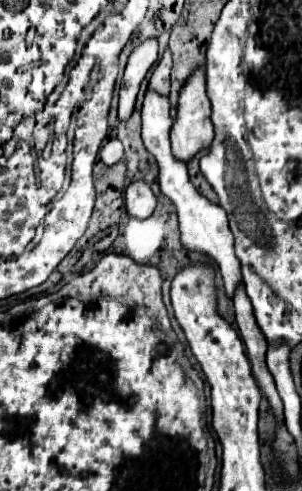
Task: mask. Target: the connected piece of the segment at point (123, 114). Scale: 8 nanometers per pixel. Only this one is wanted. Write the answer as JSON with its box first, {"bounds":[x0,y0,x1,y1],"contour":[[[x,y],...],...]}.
{"bounds":[118,40,158,122],"contour":[[[146,40],[132,50],[128,64],[126,64],[124,78],[122,78],[122,88],[120,88],[118,122],[126,122],[132,116],[140,84],[146,78],[150,66],[156,62],[156,58],[158,58],[158,42],[156,40]]]}

